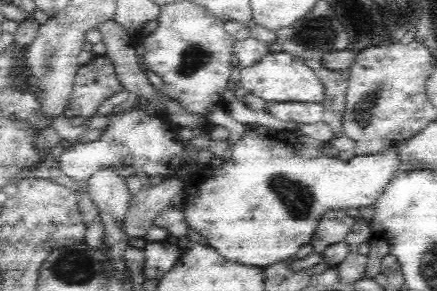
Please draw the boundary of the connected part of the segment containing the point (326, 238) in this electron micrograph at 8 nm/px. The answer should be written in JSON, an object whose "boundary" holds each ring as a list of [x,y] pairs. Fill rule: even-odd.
{"boundary":[[[332,211],[324,215],[309,242],[313,252],[321,255],[326,249],[342,242],[350,233],[355,219],[350,217],[346,211]]]}

